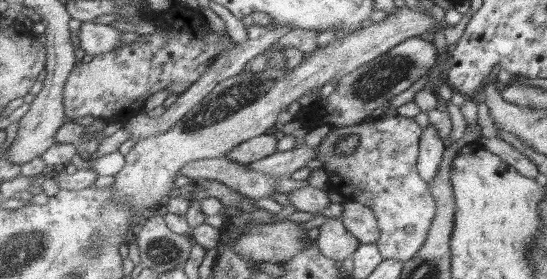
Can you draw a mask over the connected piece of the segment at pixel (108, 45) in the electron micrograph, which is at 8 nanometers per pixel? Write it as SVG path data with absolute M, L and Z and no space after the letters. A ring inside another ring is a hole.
M88 21L81 24L79 33L79 46L93 57L105 52L113 51L122 46L120 30L100 23Z

